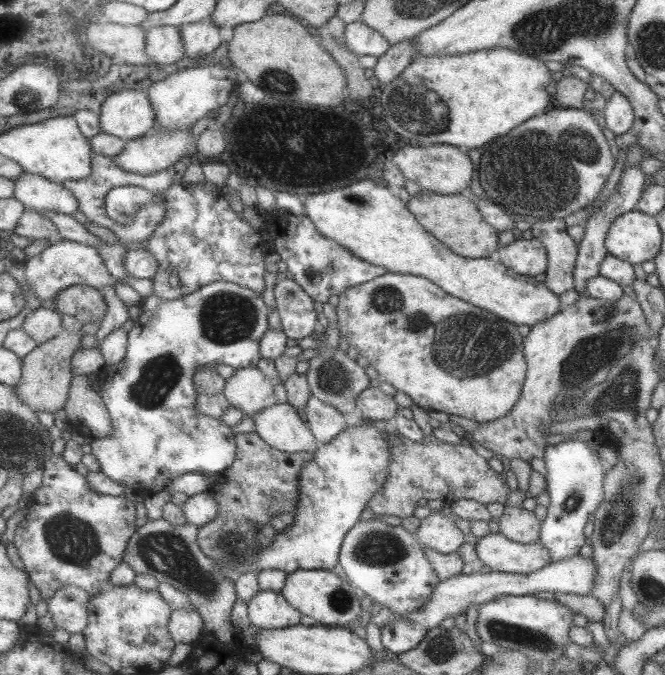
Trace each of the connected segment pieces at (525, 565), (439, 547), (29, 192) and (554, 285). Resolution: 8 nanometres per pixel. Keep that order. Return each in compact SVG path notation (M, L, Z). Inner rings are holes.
M488 533L477 537L474 544L476 555L480 564L489 566L491 571L506 572L511 574L529 574L539 570L551 562L547 549L537 540L529 544L519 544L505 538L501 533Z
M432 511L420 520L415 535L423 546L427 546L439 554L457 551L458 546L465 542L463 532L455 527L448 516Z
M23 173L14 181L14 197L30 210L50 210L68 215L80 210L78 198L65 184L29 173Z
M561 219L531 220L527 236L535 237L546 252L545 279L542 282L557 296L572 288L576 244L565 232Z

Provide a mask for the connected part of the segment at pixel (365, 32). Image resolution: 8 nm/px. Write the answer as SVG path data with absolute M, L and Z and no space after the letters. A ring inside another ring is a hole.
M363 20L345 25L345 44L355 54L361 56L383 56L392 44L381 33L373 30Z

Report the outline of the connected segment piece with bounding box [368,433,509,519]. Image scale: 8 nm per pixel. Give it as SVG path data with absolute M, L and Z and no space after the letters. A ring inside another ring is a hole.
M388 434L392 442L392 458L389 463L389 478L385 486L368 504L369 509L380 517L383 514L393 515L402 518L409 518L417 510L417 501L420 498L425 500L439 499L445 504L461 498L476 500L481 504L499 502L505 504L507 483L505 474L491 470L485 458L476 454L469 444L469 438L464 437L461 443L448 444L437 441L433 435L424 435L421 441L417 442L407 437Z

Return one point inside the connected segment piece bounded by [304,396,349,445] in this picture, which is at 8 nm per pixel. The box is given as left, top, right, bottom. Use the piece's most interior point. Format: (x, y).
(327, 422)

